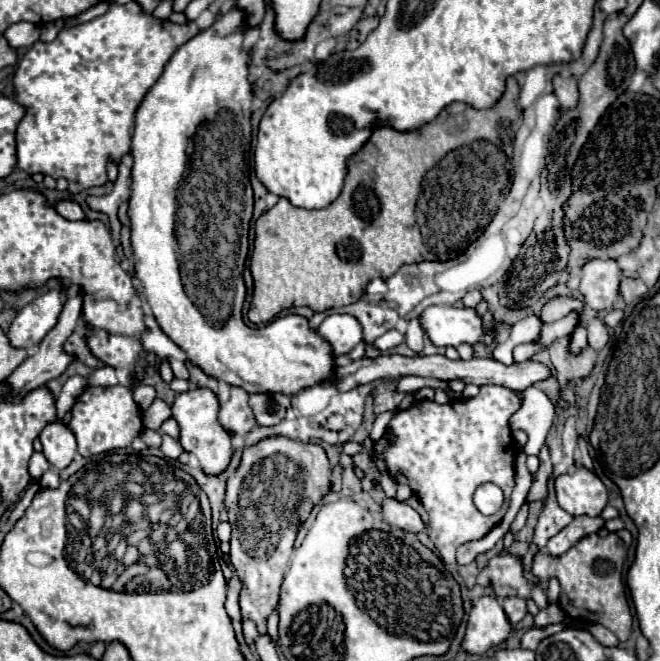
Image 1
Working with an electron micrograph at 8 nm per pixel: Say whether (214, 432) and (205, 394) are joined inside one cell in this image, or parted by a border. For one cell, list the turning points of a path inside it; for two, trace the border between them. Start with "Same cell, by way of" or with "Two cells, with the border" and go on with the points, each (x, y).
Same cell, by way of (212, 408)

